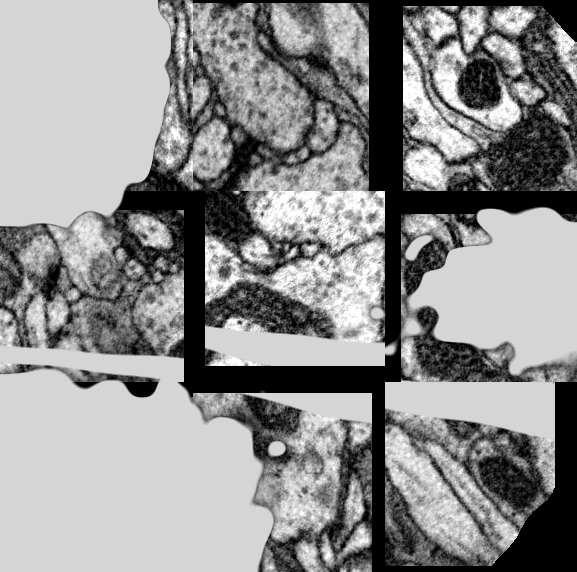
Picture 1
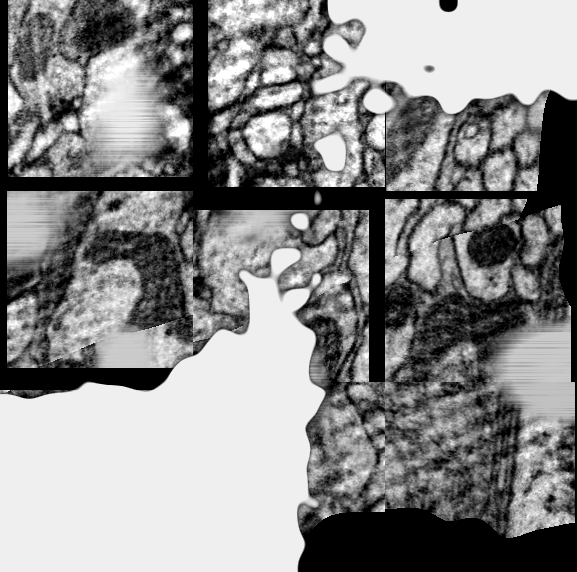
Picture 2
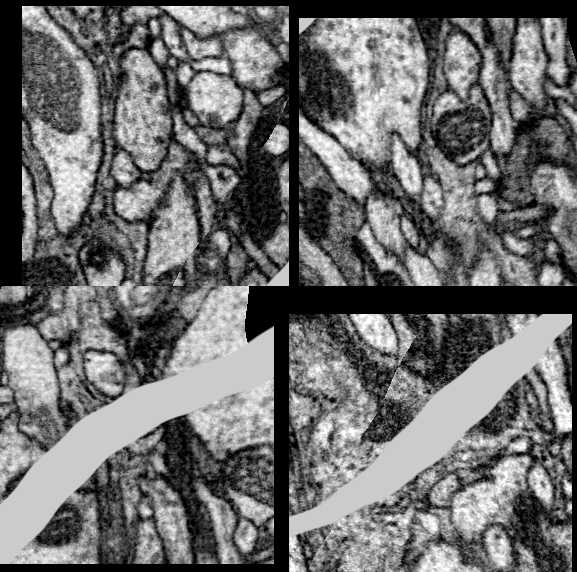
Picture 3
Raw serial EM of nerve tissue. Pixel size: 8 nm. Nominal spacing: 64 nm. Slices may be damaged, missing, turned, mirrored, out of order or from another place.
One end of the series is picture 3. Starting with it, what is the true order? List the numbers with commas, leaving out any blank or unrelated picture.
3, 2, 1

